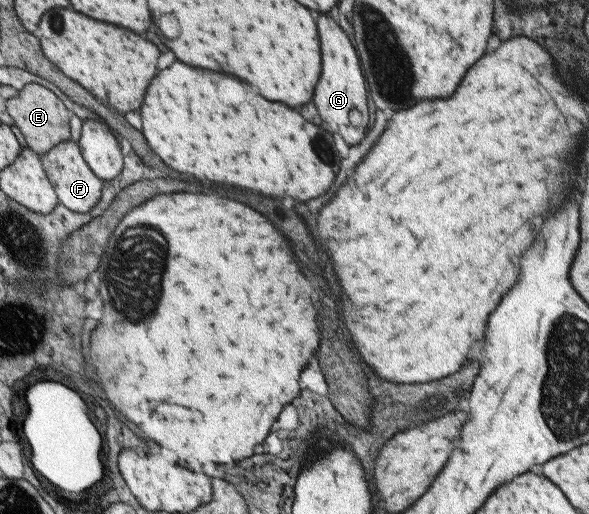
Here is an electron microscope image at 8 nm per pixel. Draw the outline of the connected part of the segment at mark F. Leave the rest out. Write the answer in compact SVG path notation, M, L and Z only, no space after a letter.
M59 142L46 154L41 155L45 173L52 182L56 190L59 204L63 204L68 210L76 211L77 213L88 212L100 201L103 181L97 177L87 165L81 154L81 148L77 142Z

